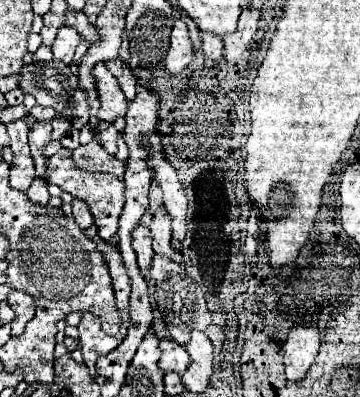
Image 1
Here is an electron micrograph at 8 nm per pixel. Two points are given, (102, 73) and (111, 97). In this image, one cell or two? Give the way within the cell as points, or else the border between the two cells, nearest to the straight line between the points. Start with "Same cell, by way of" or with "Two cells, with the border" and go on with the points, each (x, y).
Same cell, by way of (111, 85)

